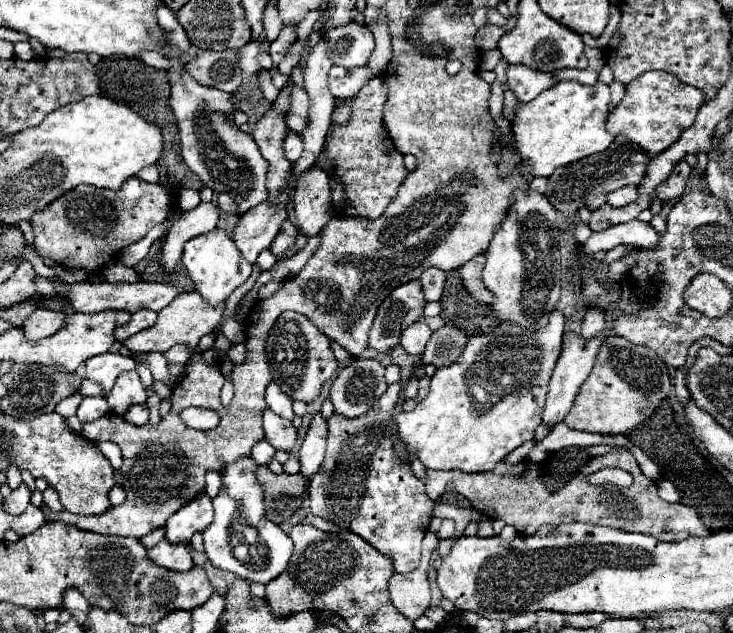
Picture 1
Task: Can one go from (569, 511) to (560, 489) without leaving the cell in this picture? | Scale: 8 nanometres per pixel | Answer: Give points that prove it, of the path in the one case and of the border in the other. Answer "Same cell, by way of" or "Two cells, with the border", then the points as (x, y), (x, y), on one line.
Same cell, by way of (572, 499)

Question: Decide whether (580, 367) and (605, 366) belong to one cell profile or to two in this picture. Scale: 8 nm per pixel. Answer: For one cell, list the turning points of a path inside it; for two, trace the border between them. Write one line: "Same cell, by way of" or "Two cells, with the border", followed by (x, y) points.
Two cells, with the border (564, 421), (566, 414), (569, 414), (569, 411), (572, 409), (580, 386), (588, 378), (594, 367), (597, 353), (604, 341), (604, 336)

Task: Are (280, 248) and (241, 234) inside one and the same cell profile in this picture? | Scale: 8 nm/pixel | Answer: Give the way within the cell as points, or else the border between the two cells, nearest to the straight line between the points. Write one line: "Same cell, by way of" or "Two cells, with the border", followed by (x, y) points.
Two cells, with the border (270, 249), (270, 246), (274, 243), (274, 238), (278, 235), (278, 232), (282, 227), (283, 221), (287, 220)

